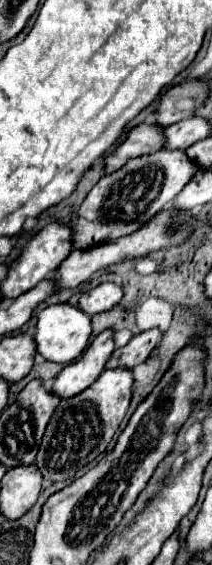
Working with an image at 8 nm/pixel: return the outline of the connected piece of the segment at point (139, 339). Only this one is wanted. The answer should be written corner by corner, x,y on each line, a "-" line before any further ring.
157,327
137,333
135,337
131,337
131,341
125,347
119,347
113,351
113,355
107,363
107,369
113,369
113,367
129,367
131,369
131,367
137,367
139,363
145,363
147,357
151,355
151,351
161,341
161,337
163,337
163,331

